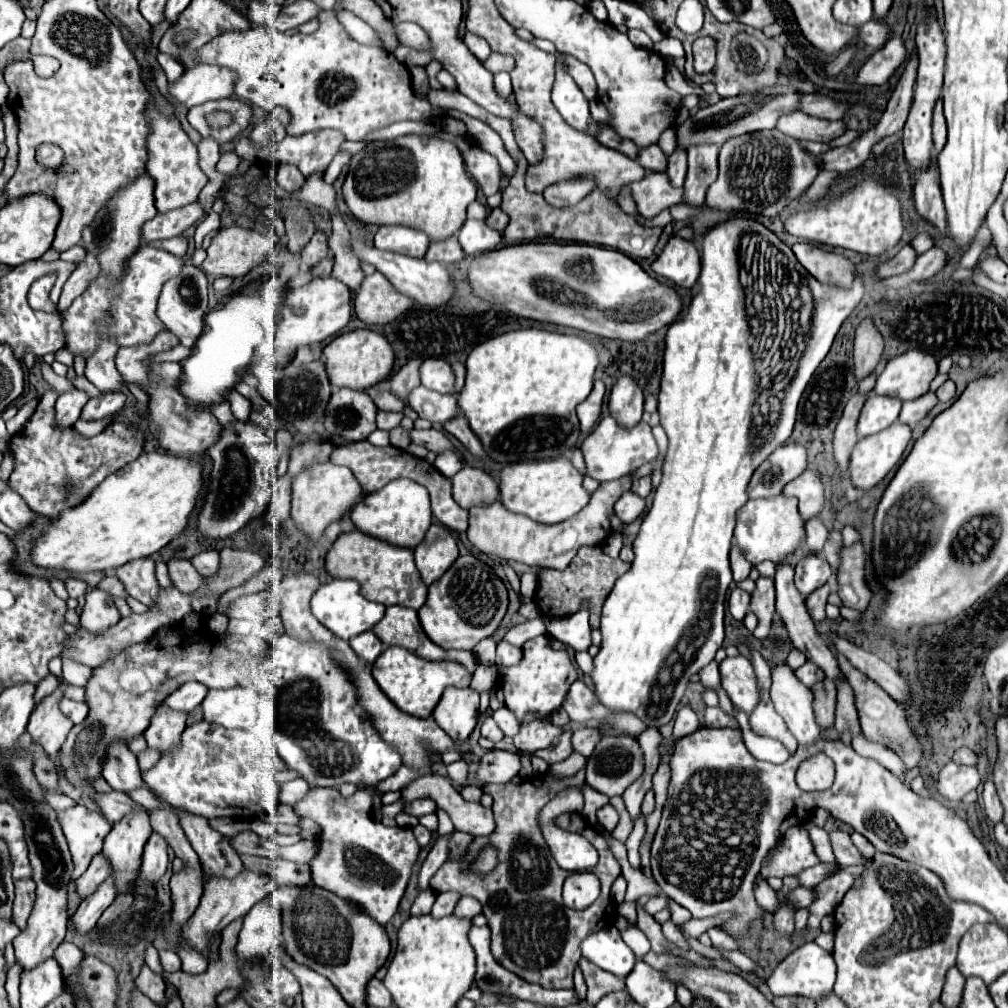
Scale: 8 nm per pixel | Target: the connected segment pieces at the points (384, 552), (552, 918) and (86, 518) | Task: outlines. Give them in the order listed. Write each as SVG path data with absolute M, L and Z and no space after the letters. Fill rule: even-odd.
M360 530L344 532L336 538L332 550L326 554L326 572L332 578L356 580L364 598L370 598L372 602L380 602L384 606L406 606L420 610L426 602L428 588L420 580L420 574L414 566L412 550L366 536Z
M584 768L570 778L556 778L550 774L548 782L544 778L536 778L534 784L526 780L516 786L512 782L484 786L483 792L494 798L492 810L496 816L496 830L488 836L488 840L472 840L466 852L466 862L446 860L430 880L430 886L436 892L460 890L462 896L476 898L482 904L484 916L492 930L492 956L510 972L544 988L572 988L574 966L582 956L580 942L588 934L598 932L616 920L616 906L610 902L610 886L620 876L620 864L616 862L608 840L596 832L582 814L566 812L558 818L560 828L584 834L600 854L598 866L594 868L594 874L602 884L600 898L586 910L570 910L562 902L562 882L566 880L568 872L562 870L550 856L538 826L538 812L548 804L548 800L582 782ZM486 844L494 844L500 850L500 864L496 870L486 876L462 874L462 870L466 870L466 866L474 860L476 852Z
M144 452L134 462L106 476L106 480L80 506L68 508L60 514L58 520L52 520L48 532L34 542L32 560L44 568L58 568L70 572L108 572L124 562L144 558L162 550L188 526L188 518L202 490L202 472L204 466L192 458L178 458L166 452Z

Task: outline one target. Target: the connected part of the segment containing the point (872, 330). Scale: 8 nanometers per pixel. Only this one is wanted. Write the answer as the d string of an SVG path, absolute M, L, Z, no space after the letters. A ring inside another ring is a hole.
M864 318L856 328L854 338L854 364L856 364L856 378L864 378L876 370L880 356L882 356L884 340L878 334L872 318Z

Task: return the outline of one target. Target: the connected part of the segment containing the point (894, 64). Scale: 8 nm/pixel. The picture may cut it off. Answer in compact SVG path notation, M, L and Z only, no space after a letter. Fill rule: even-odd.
M890 38L878 52L870 56L870 60L860 68L856 78L858 84L884 84L892 72L908 58L908 50L904 48L902 38Z

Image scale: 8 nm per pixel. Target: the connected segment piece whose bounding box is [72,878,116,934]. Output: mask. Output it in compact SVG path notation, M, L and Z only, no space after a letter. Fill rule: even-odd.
M106 878L92 896L84 898L76 910L76 914L72 916L72 922L76 926L76 932L84 934L84 930L92 930L94 924L98 922L98 918L102 916L102 912L114 902L116 898L116 886L114 886L114 878Z

